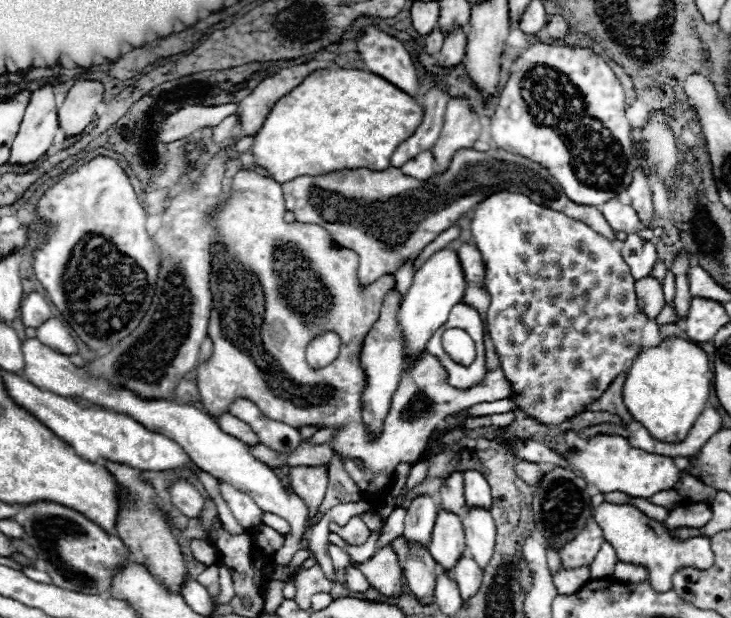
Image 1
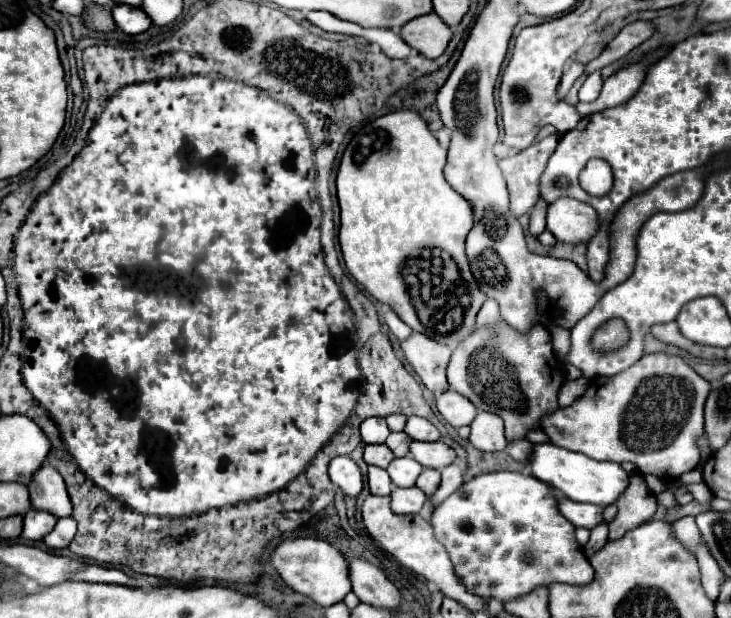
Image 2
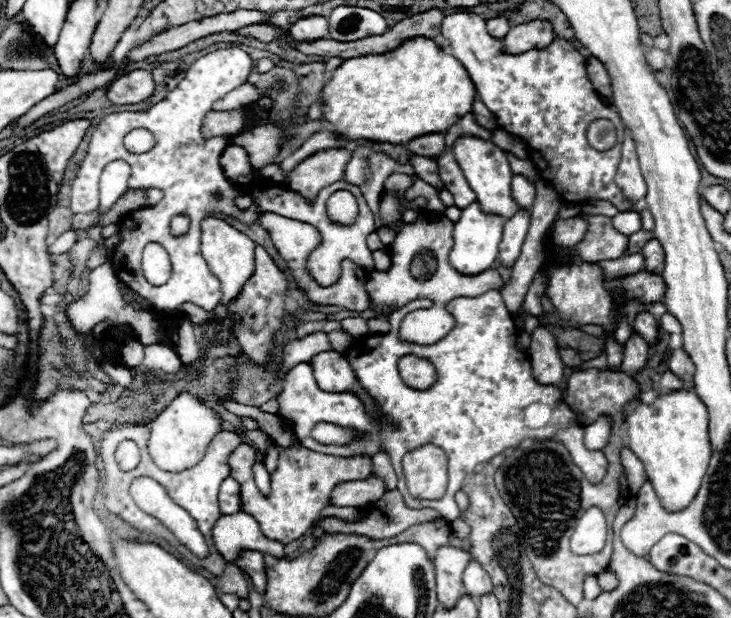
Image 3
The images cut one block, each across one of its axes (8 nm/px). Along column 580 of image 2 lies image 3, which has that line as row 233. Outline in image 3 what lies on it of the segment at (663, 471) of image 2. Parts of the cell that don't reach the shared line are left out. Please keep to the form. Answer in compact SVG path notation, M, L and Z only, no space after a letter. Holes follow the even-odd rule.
M420 214L414 222L404 224L398 232L394 242L388 246L388 254L392 260L392 266L388 272L372 272L370 280L366 282L366 290L372 298L372 304L380 310L396 310L412 300L428 298L436 304L446 304L456 296L478 296L488 290L502 290L504 280L498 274L498 270L490 268L484 270L484 274L466 276L452 268L448 256L454 244L452 238L454 222L446 216L434 216L434 214ZM418 254L418 262L412 262Z

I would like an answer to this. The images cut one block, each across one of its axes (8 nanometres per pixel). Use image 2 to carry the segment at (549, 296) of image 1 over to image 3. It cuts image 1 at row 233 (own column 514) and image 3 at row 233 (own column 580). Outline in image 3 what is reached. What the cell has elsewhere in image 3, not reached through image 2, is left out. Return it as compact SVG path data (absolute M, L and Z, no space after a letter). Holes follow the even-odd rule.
M584 216L558 220L554 222L552 232L550 232L550 244L556 244L560 248L572 248L584 238L586 228L588 228L588 220Z

